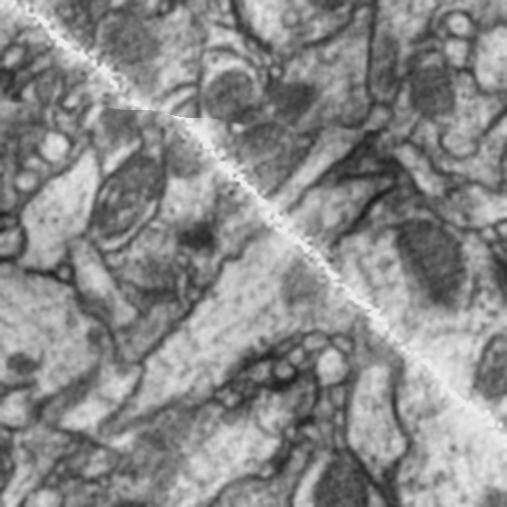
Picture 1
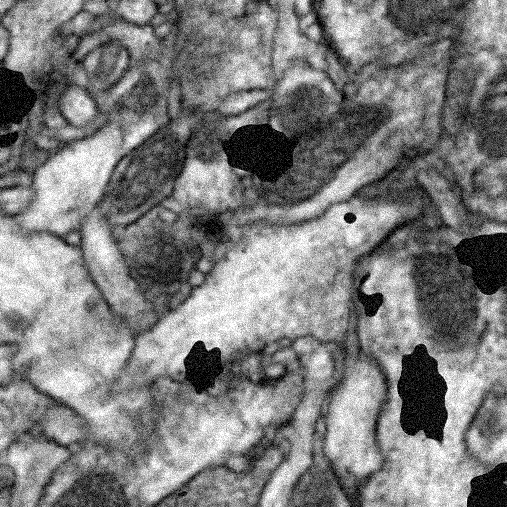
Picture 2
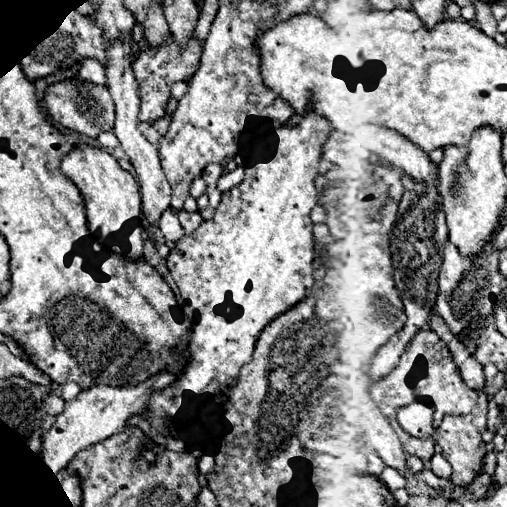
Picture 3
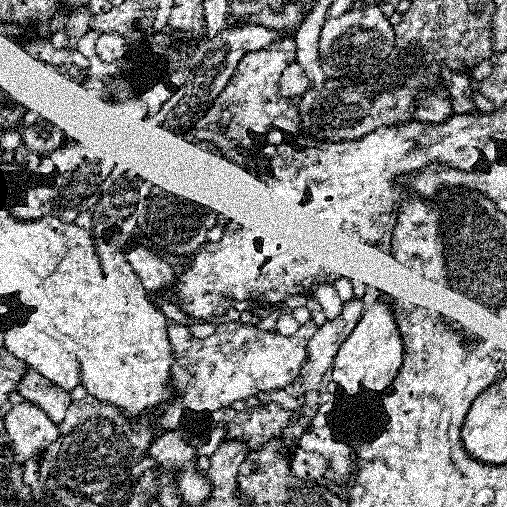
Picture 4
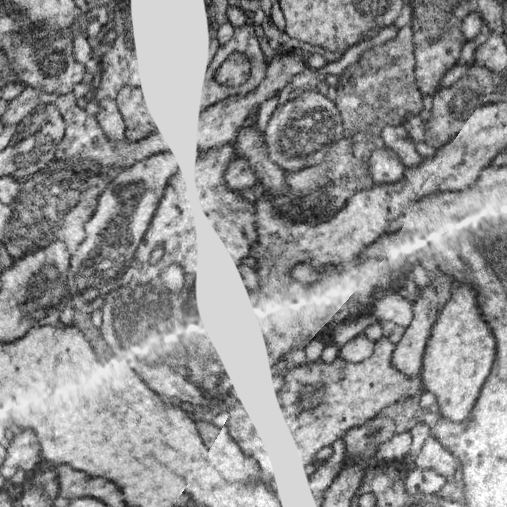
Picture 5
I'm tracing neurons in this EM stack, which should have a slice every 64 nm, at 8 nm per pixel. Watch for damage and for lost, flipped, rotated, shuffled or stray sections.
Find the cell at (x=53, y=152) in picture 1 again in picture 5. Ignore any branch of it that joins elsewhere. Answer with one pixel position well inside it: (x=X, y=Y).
(x=6, y=190)

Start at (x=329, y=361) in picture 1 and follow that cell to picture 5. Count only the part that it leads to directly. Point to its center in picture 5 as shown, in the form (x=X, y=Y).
(x=389, y=306)

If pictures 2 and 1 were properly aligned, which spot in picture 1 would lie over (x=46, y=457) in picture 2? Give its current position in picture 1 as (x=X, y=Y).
(x=74, y=494)

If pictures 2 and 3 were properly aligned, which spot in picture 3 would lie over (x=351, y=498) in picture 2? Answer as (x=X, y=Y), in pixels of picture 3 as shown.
(x=61, y=127)

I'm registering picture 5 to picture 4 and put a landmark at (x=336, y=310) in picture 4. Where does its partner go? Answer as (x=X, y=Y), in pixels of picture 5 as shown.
(x=412, y=321)

